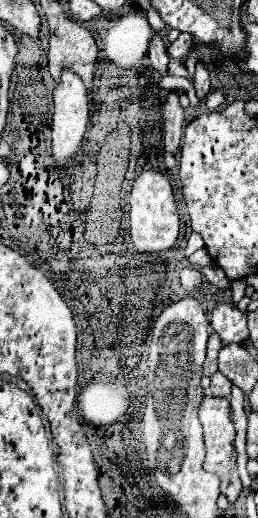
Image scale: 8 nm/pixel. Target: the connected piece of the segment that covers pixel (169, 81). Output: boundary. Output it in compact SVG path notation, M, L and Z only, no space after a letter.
M171 75L164 76L159 83L159 87L166 91L184 89L189 98L191 107L197 107L201 104L201 101L196 96L193 82L185 77L176 77Z

